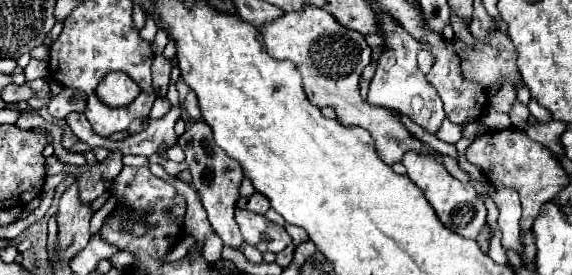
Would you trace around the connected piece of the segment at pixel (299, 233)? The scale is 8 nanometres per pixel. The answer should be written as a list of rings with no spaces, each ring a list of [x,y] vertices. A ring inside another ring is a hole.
[[[286,224],[284,227],[288,234],[291,236],[292,243],[294,245],[298,245],[308,240],[308,235],[302,228],[293,226],[291,224]]]

